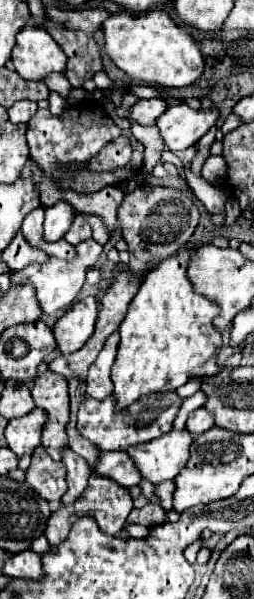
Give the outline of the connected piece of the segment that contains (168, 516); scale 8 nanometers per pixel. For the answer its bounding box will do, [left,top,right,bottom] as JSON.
[126,503,179,527]

